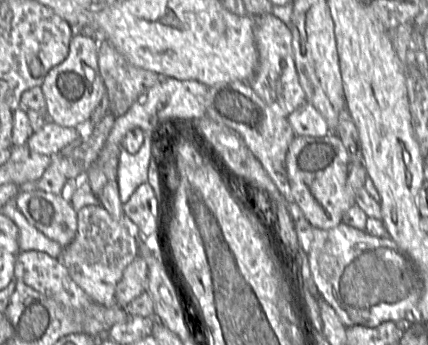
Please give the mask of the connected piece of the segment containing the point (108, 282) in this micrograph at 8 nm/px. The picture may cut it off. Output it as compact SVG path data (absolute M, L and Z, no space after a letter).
M87 205L77 212L77 232L74 240L57 258L75 283L91 300L106 307L116 306L115 288L124 269L138 255L134 229L127 222L114 219L101 205Z

